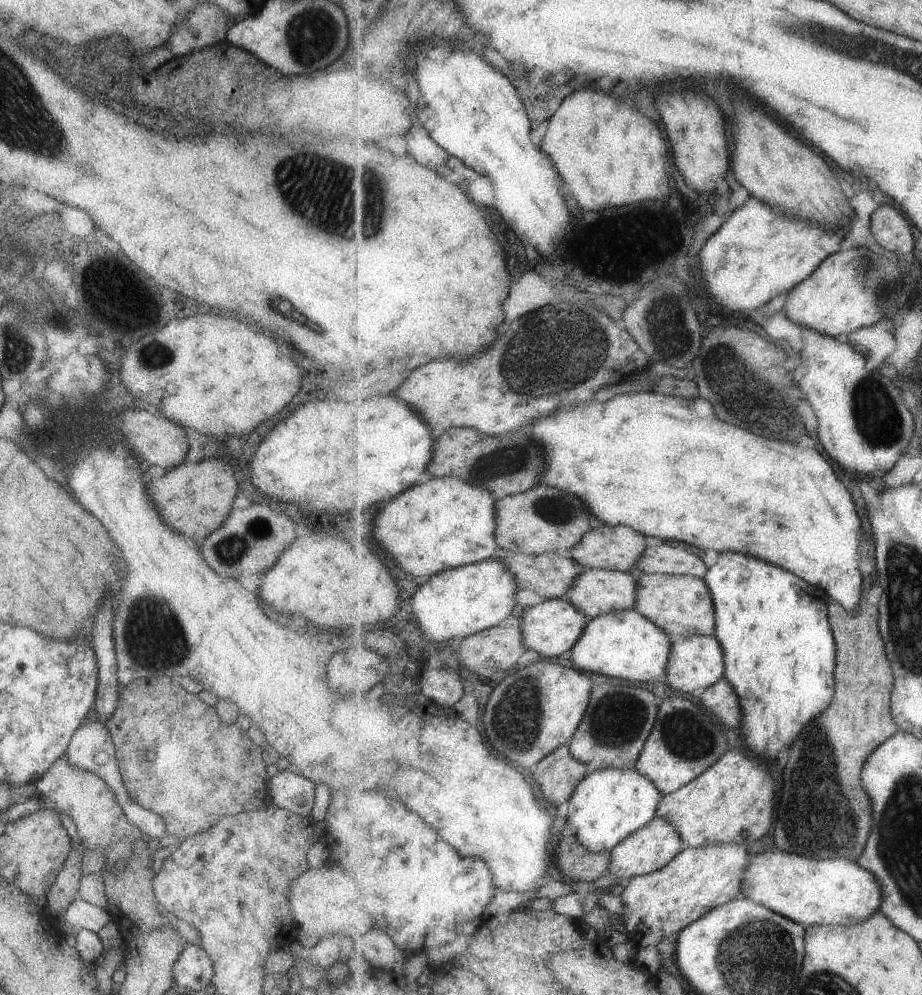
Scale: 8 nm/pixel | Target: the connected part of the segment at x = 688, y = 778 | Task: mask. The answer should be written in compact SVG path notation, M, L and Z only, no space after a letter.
M673 695L673 698L667 698L661 703L656 726L653 727L634 769L640 772L641 776L653 780L664 795L679 790L701 776L726 753L729 746L727 732L721 727L722 722L705 709L705 705L695 704L680 695Z

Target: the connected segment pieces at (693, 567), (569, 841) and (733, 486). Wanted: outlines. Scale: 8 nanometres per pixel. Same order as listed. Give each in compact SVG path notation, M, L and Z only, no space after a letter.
M664 543L663 546L657 546L657 548L647 547L637 566L647 574L695 576L697 578L705 578L707 574L707 566L697 554Z
M575 834L561 840L555 850L557 868L561 874L582 888L587 882L597 880L609 872L612 852L589 852Z
M653 389L642 392L625 393L612 397L608 401L597 401L595 398L591 402L581 404L571 404L555 412L553 416L545 416L537 420L530 427L528 433L545 446L547 452L547 470L541 476L541 485L549 488L559 488L571 494L581 494L589 502L591 514L596 516L605 525L617 526L627 524L639 530L643 536L653 536L661 540L677 540L696 546L702 551L705 550L737 550L745 556L755 556L761 560L767 560L771 564L776 564L781 568L789 569L793 574L797 574L809 584L816 585L823 595L837 600L847 612L853 612L853 616L859 612L861 598L863 598L863 572L861 568L861 516L857 512L855 500L849 492L849 488L839 480L831 464L825 460L825 456L817 450L803 448L791 442L783 440L771 440L757 436L745 428L733 426L723 422L716 415L716 408L705 400L703 396L697 398L681 398L681 396L665 396Z

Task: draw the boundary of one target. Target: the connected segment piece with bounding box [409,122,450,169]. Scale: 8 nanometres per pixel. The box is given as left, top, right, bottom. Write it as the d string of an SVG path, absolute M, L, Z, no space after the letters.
M420 122L415 123L415 128L409 132L409 150L421 164L425 164L430 169L434 169L439 164L446 164L450 156Z

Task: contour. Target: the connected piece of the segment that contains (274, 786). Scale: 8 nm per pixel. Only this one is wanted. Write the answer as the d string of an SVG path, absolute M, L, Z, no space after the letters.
M293 769L279 771L268 778L269 801L301 818L310 817L314 788L312 781Z

